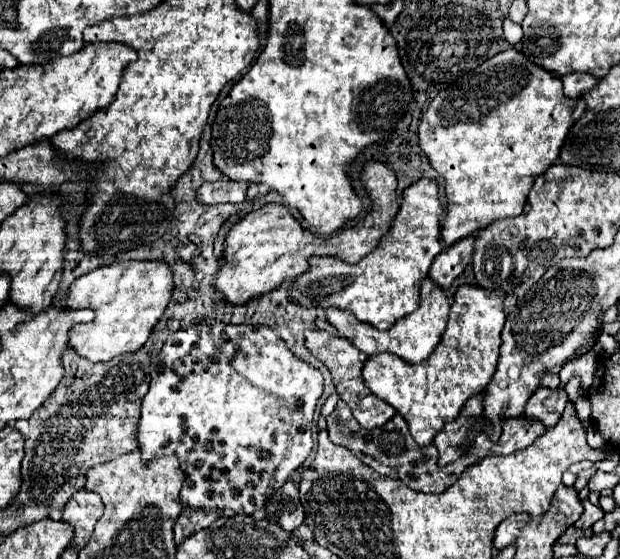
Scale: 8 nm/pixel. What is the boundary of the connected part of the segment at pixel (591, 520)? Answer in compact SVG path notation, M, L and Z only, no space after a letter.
M592 505L592 509L584 509L582 517L574 523L574 527L578 527L578 529L588 529L588 527L592 527L598 519L602 519L602 515L604 515L604 511L602 511L600 507Z

